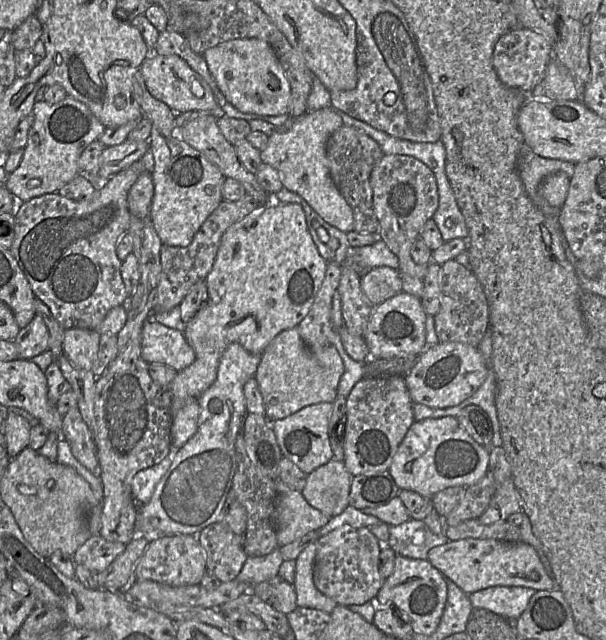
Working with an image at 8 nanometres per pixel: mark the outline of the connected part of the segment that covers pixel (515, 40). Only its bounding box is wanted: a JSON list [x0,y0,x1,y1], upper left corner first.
[493,27,553,93]

